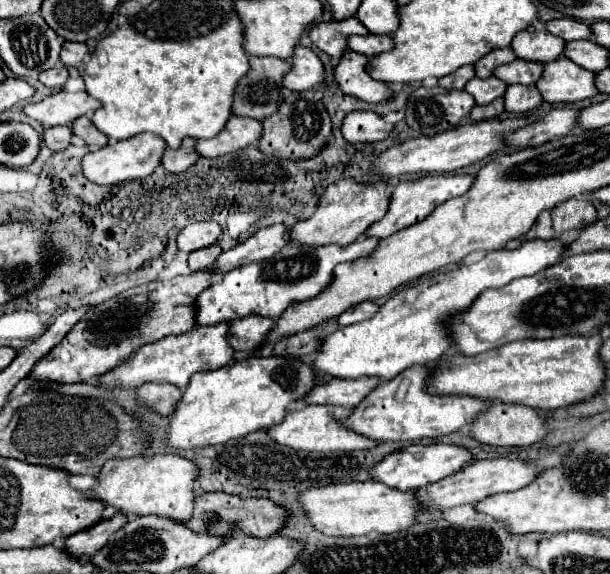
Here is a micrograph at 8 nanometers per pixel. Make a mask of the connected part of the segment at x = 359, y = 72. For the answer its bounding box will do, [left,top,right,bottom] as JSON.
[334,50,390,102]

